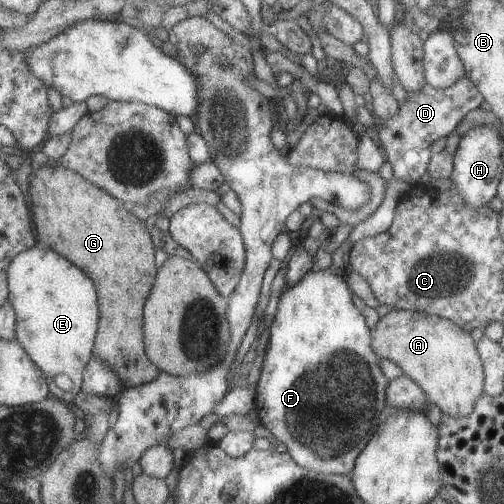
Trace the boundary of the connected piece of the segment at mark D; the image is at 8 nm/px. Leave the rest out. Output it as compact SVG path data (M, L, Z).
M467 76L458 79L456 84L445 89L437 89L431 84L424 83L417 93L408 91L405 100L399 102L398 112L388 118L388 120L377 120L376 123L378 125L378 138L382 142L382 151L393 166L394 180L402 179L409 182L410 186L416 183L427 172L427 166L433 155L433 152L430 151L430 146L434 144L434 141L438 140L438 138L447 137L462 122L466 114L479 108L483 101L482 93Z

